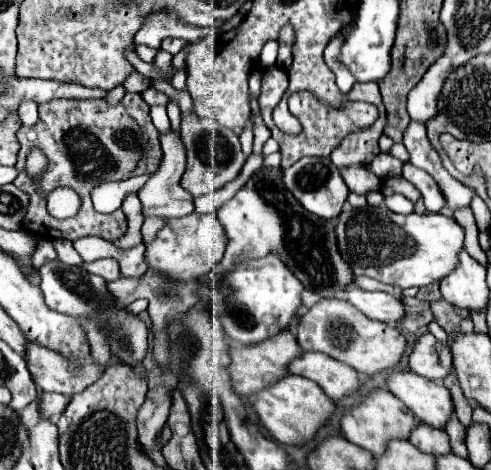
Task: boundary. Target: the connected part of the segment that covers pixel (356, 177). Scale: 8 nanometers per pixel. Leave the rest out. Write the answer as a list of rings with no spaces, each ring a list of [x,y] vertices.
[[[348,166],[348,168],[342,168],[340,174],[342,174],[346,186],[350,188],[350,192],[356,192],[362,196],[368,196],[368,192],[380,190],[380,186],[382,186],[380,178],[364,166]]]

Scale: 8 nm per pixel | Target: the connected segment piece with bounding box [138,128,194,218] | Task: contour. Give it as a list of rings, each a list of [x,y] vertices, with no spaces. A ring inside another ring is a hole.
[[[172,128],[166,134],[160,134],[162,152],[164,158],[160,162],[160,168],[148,178],[148,182],[138,192],[138,198],[142,198],[142,212],[144,216],[168,216],[168,218],[180,218],[194,212],[194,198],[180,186],[180,178],[186,168],[186,150],[182,144],[182,138]]]

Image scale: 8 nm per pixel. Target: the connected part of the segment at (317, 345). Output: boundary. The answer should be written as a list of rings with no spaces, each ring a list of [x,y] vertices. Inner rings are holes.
[[[324,298],[314,304],[310,312],[300,318],[296,338],[304,352],[324,352],[330,358],[340,360],[366,376],[392,370],[400,364],[406,350],[406,338],[394,326],[370,320],[368,316],[360,314],[358,308],[338,298]],[[342,340],[346,340],[346,344]]]

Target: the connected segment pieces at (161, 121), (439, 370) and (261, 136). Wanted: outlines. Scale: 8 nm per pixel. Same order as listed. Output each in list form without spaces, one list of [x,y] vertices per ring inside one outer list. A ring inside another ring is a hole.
[[[154,106],[154,108],[150,110],[150,114],[152,114],[154,126],[156,126],[160,132],[164,132],[164,130],[170,128],[170,120],[168,120],[168,114],[166,114],[166,108],[164,108],[164,106]]]
[[[424,334],[410,354],[410,370],[430,380],[444,380],[452,372],[450,346],[432,334]]]
[[[252,100],[252,122],[254,122],[254,146],[252,146],[252,152],[254,154],[262,154],[262,146],[266,144],[266,140],[270,138],[270,130],[266,128],[266,124],[262,122],[262,116],[260,116],[260,106],[256,100]]]

